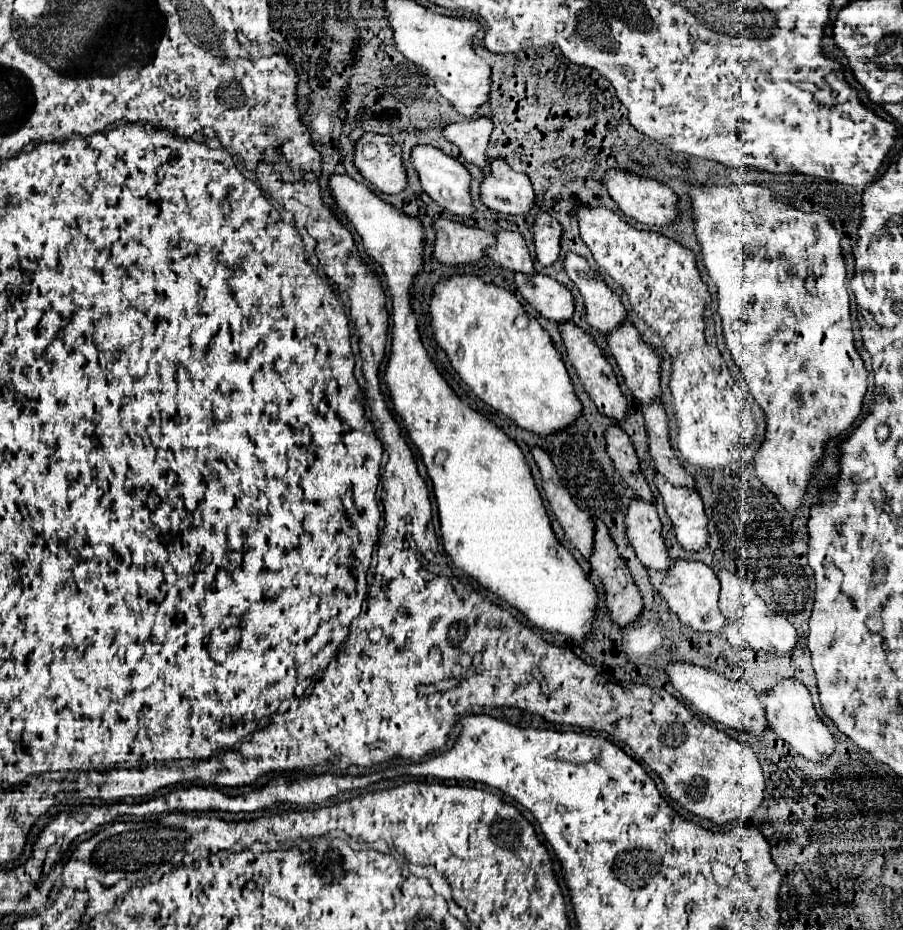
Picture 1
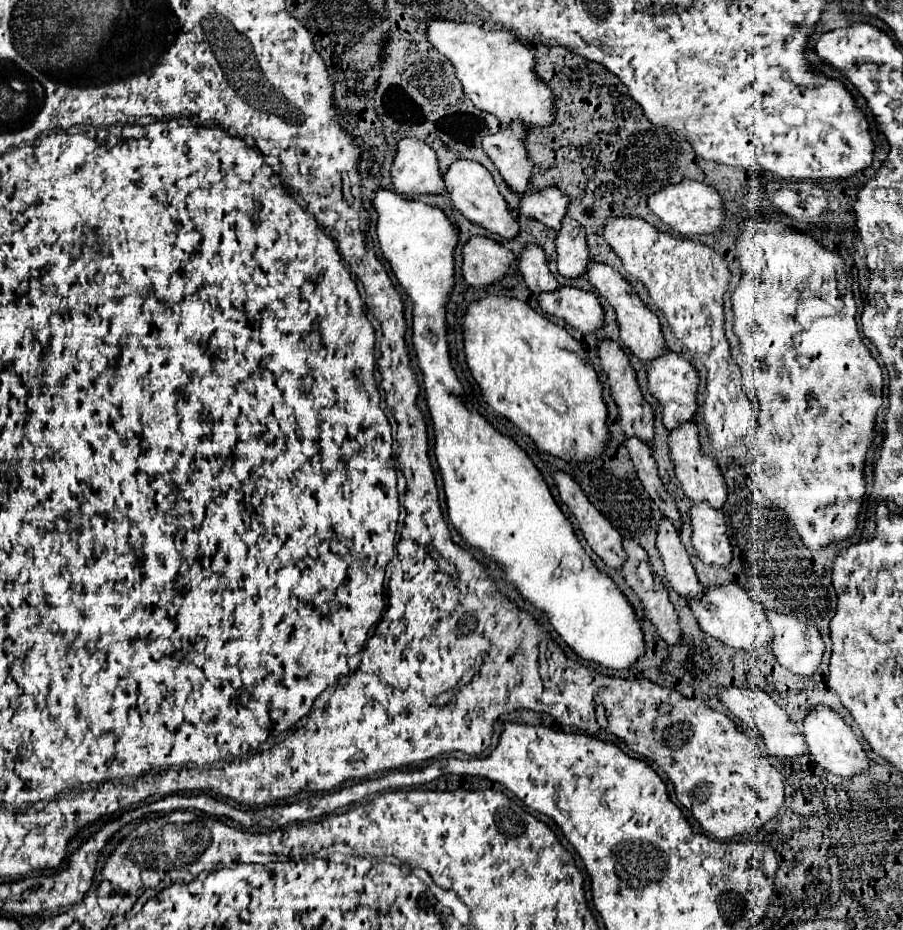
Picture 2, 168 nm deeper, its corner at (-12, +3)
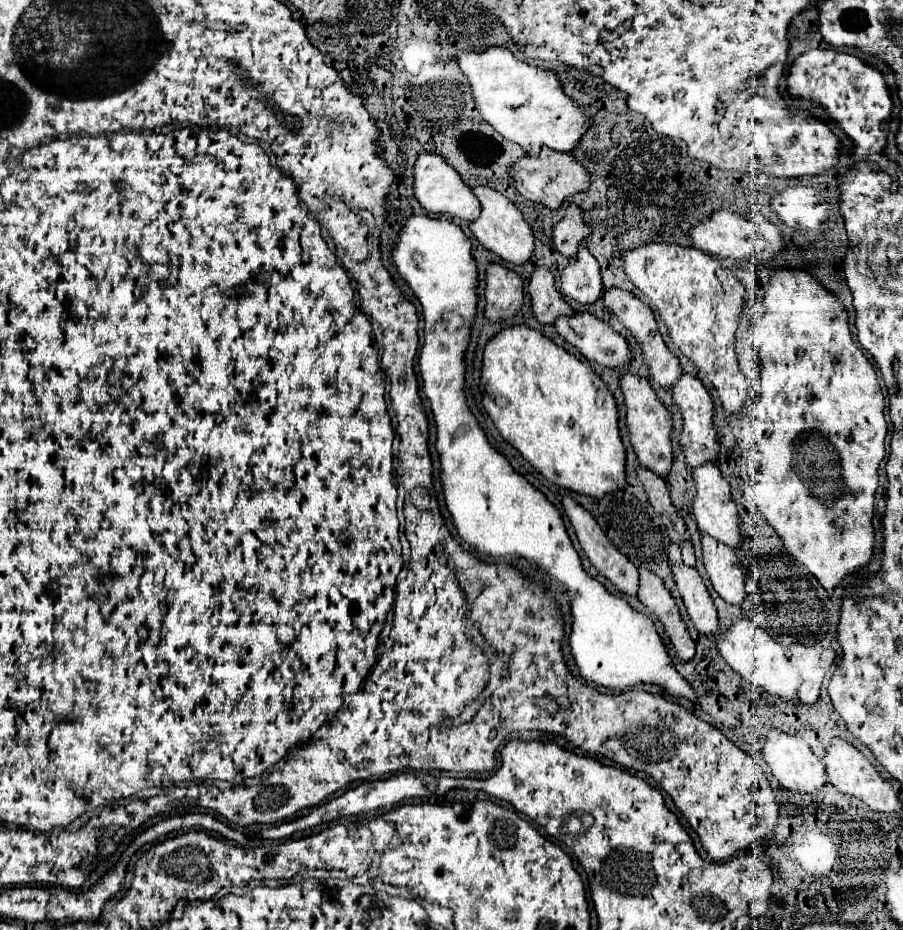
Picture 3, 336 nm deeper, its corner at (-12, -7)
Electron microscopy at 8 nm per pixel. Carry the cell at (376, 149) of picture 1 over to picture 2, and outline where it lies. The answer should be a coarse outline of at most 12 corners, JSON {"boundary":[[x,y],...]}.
{"boundary":[[396,145],[390,179],[400,195],[446,193],[430,145]]}

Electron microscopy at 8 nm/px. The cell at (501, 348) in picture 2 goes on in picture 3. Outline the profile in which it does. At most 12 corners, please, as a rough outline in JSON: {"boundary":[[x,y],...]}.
{"boundary":[[530,327],[484,349],[484,409],[548,481],[626,487],[616,401]]}

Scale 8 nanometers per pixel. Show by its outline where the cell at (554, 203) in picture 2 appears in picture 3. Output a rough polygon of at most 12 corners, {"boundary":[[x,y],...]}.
{"boundary":[[570,205],[554,225],[554,247],[574,259],[590,237],[582,209]]}

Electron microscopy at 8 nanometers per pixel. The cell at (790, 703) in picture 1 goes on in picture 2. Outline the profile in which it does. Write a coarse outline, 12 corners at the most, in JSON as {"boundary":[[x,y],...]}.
{"boundary":[[814,705],[800,731],[814,761],[840,777],[868,767],[850,725]]}

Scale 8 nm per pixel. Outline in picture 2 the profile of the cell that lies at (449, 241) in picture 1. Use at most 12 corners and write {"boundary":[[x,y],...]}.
{"boundary":[[474,235],[462,249],[462,277],[486,287],[508,271],[514,253]]}

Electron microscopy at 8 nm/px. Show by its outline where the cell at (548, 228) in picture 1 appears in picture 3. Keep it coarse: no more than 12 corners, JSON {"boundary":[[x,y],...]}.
{"boundary":[[580,249],[560,279],[566,297],[592,305],[604,287],[600,263]]}

